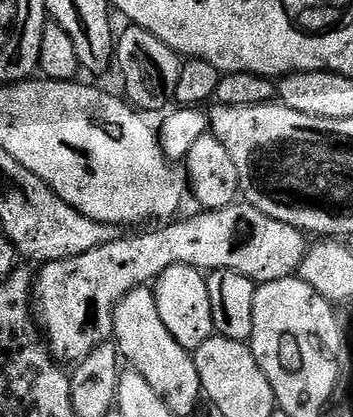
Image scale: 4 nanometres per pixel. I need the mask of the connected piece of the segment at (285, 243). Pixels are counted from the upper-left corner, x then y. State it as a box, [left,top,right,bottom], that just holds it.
[32,201,308,361]

